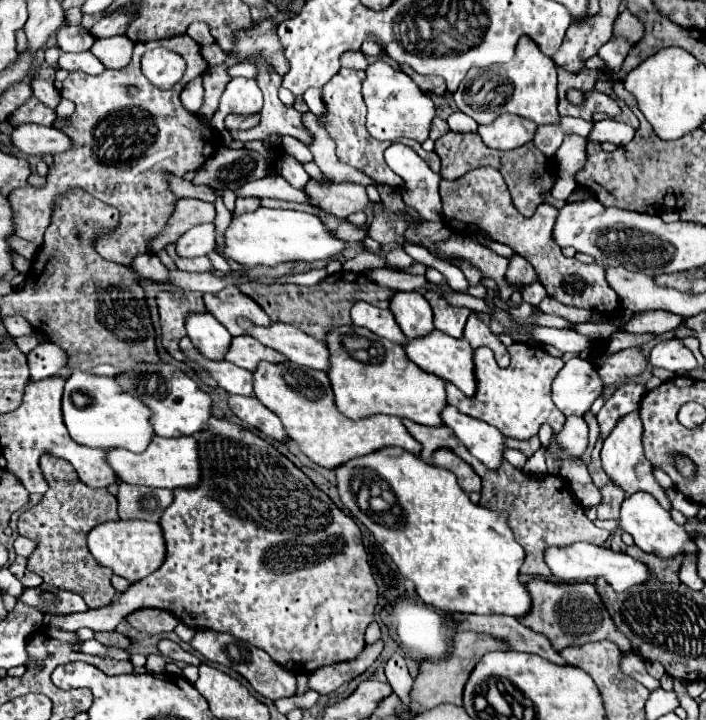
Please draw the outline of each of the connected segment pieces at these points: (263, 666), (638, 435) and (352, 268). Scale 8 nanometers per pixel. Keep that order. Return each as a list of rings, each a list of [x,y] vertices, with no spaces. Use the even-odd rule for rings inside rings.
[[[198,629],[196,635],[192,637],[190,645],[198,653],[202,653],[208,661],[214,661],[214,663],[220,663],[220,665],[226,665],[226,667],[238,671],[266,699],[276,701],[276,699],[282,699],[282,697],[292,697],[296,693],[296,677],[290,671],[286,671],[278,663],[274,663],[266,651],[262,651],[262,649],[242,641],[242,639],[236,639],[230,633],[218,633],[218,631],[212,631],[212,629]]]
[[[638,411],[626,415],[626,419],[622,419],[622,423],[618,423],[618,427],[610,433],[610,439],[604,441],[600,457],[602,457],[602,469],[604,469],[604,473],[610,477],[610,481],[616,487],[620,487],[622,491],[626,491],[626,495],[644,491],[644,493],[650,493],[652,497],[656,497],[658,503],[664,509],[668,509],[668,511],[672,509],[672,503],[670,503],[666,491],[656,483],[656,479],[652,475],[652,469],[654,469],[652,463],[644,457],[644,451],[642,451],[642,423],[638,419]]]
[[[365,252],[342,263],[343,271],[362,273],[365,270],[376,268],[389,268],[385,259],[382,259],[373,253]]]

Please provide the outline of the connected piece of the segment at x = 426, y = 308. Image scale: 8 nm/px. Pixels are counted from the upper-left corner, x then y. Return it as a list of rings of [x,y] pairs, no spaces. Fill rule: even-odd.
[[[396,293],[390,309],[408,339],[426,337],[434,331],[432,309],[420,293]]]

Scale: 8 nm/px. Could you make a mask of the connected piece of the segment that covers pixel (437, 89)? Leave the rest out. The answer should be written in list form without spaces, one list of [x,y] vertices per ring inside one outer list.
[[[400,65],[400,69],[410,75],[414,79],[414,83],[424,91],[424,93],[436,93],[436,95],[444,95],[446,93],[446,81],[442,77],[430,77],[430,75],[418,75],[416,71],[412,71],[408,65]]]

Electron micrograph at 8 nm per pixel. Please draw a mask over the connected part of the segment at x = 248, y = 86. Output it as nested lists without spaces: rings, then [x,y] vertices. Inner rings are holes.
[[[234,77],[222,99],[220,99],[220,107],[214,113],[210,125],[218,131],[225,129],[224,119],[230,113],[238,113],[238,115],[254,115],[262,109],[262,91],[258,87],[258,83],[254,79],[246,79],[246,77]]]

